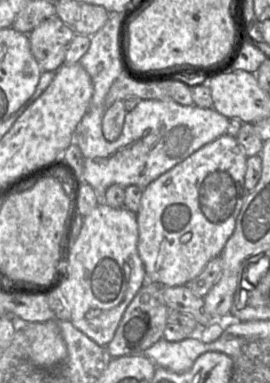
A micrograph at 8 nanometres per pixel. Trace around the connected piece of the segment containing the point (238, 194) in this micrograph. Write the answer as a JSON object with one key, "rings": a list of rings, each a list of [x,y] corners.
{"rings":[[[224,134],[143,189],[136,213],[137,249],[148,281],[161,286],[184,286],[210,260],[220,256],[249,192],[244,186],[247,158],[236,138]]]}

